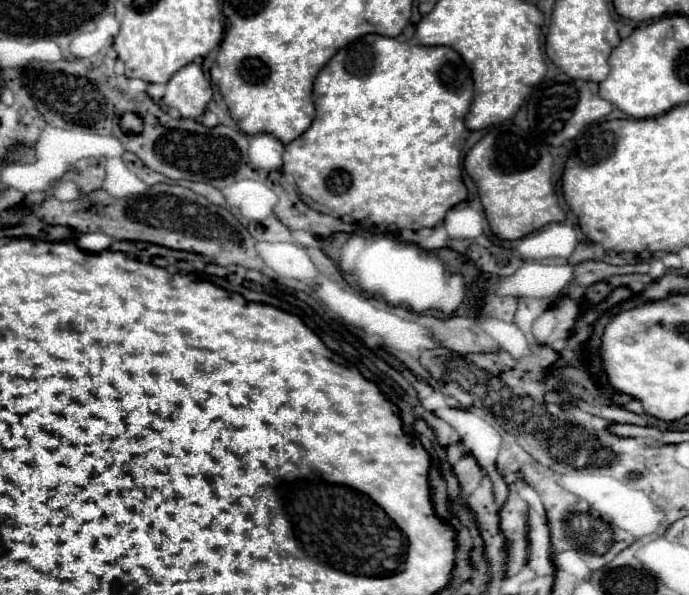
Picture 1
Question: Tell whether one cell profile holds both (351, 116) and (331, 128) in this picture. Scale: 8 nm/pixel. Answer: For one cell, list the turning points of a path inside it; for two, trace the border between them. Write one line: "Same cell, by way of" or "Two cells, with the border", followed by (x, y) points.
Same cell, by way of (342, 126)

